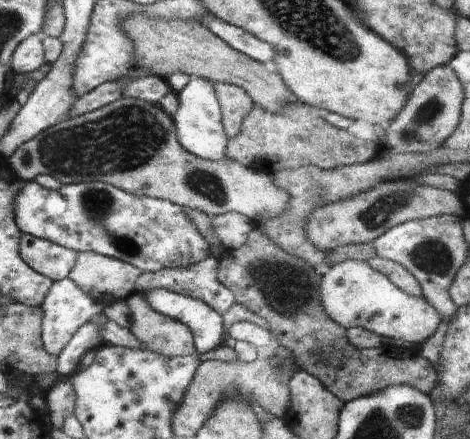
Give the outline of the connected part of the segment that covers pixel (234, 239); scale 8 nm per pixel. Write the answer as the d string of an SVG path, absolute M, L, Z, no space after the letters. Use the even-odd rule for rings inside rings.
M228 211L212 218L212 227L222 243L223 251L227 252L239 248L248 237L255 223L242 213Z

